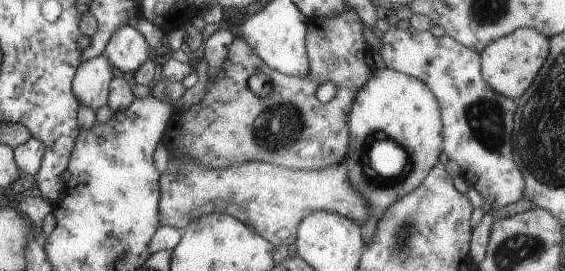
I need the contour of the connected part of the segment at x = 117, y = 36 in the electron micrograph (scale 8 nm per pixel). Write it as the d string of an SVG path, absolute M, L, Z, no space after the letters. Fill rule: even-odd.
M121 24L113 30L104 50L111 65L126 77L132 76L150 54L143 36L128 24Z

